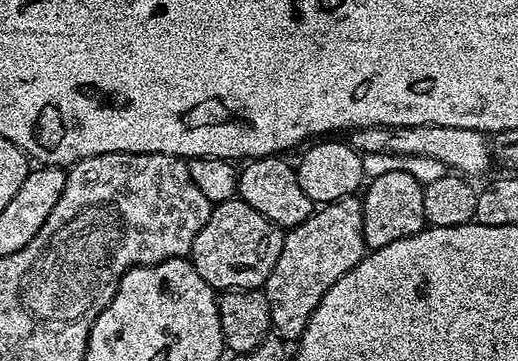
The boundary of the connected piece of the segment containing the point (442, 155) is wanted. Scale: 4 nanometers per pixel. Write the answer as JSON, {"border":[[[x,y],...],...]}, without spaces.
{"border":[[[401,126],[400,128],[356,128],[350,133],[349,143],[360,154],[389,154],[390,156],[420,156],[437,158],[449,170],[467,178],[476,178],[487,172],[493,165],[493,157],[484,133],[477,130],[465,130],[457,126]]]}

